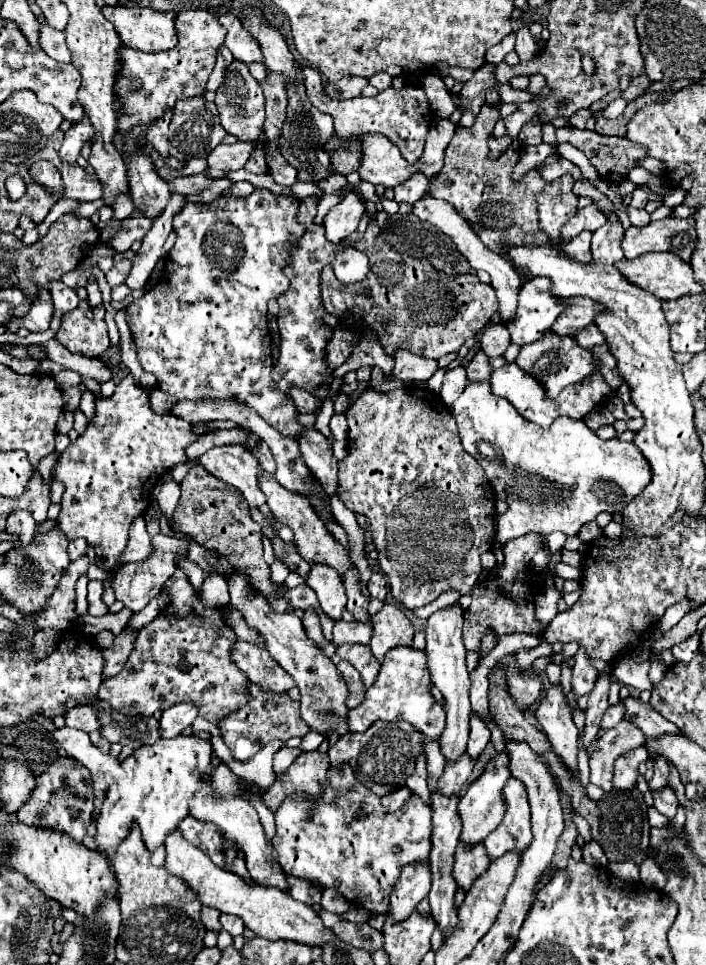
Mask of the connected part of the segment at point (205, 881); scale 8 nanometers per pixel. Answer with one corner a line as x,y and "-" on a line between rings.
178,831
166,839
166,867
170,873
182,877
192,889
196,889
202,905
240,917
246,923
246,927
252,929
258,937
264,937
270,941
290,939
290,941
312,945
312,947
322,947
336,939
334,931
324,927
324,923
320,921
318,913
312,907
292,899
288,893
276,887
264,887
254,881
248,883
242,877
216,867
206,853
190,845

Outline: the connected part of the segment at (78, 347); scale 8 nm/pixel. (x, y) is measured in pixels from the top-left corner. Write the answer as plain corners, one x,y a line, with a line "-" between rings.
80,301
76,311
70,311
62,317
62,327
56,333
56,341
60,341
70,353
80,353
84,357
99,357
106,352
111,343
105,322
104,307
92,309
94,317
86,319
88,303

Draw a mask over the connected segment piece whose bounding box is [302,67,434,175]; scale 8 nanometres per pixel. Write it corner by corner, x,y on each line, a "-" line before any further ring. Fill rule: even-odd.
302,67
302,71
304,71
306,93
308,93
312,105
316,109
320,109
322,113
328,113
334,119
334,137
338,141
346,141
346,145
342,149
336,147
330,153
334,173
348,175
352,171
358,171
362,155
360,155
360,149
354,149
354,145
350,145
350,141
360,139
362,135
368,135
368,133
384,135
388,141
392,141
402,151
402,157
408,163
418,161
418,157
422,155
422,149
424,149
426,133
434,121
434,115
430,111
430,101
420,85
410,83
410,85
404,85
402,89
388,87
384,91
378,91
378,95
374,95
374,97
356,97
350,101
338,101
338,99
326,97
326,93
322,89
322,77
316,69

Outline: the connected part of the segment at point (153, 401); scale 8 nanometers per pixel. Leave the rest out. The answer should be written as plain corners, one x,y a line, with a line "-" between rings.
160,389
150,391
150,405
158,415
168,415
166,409
170,409
170,405
174,405
174,403
176,403
176,399
166,393
160,393

